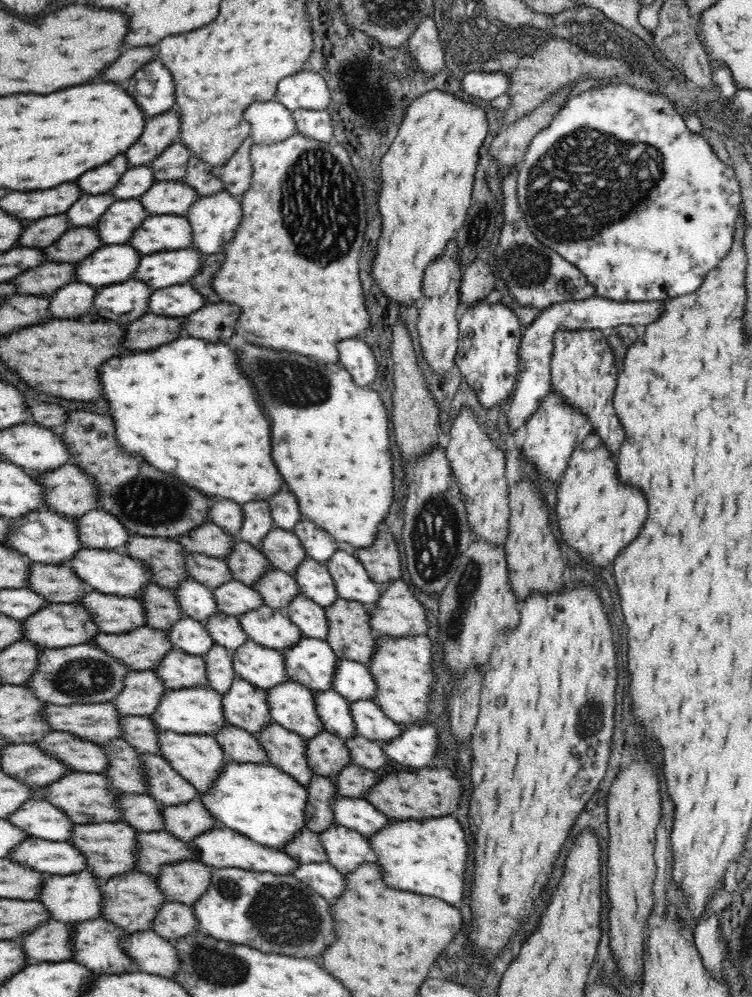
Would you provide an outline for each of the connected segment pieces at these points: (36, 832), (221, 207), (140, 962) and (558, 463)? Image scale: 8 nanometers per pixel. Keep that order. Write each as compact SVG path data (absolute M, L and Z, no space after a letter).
M26 800L6 821L43 840L66 843L73 840L74 823L62 809L54 807L47 800Z
M226 190L210 196L199 195L185 217L192 229L191 248L205 255L224 253L242 222L242 203Z
M153 930L130 932L120 940L120 945L134 959L137 970L172 980L179 974L176 947Z
M551 391L542 398L539 407L526 422L526 439L520 450L546 480L552 480L558 484L574 449L593 432L590 419L586 418L585 414L568 405L560 396Z

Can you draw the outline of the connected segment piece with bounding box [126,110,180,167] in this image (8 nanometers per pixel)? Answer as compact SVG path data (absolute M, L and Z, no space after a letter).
M170 110L146 122L144 134L138 138L134 148L126 152L126 158L134 167L150 165L150 162L160 157L170 144L179 141L180 114Z

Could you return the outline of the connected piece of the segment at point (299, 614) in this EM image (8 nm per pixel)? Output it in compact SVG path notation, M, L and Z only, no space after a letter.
M298 594L285 610L290 620L300 628L304 637L326 641L328 619L323 606L316 604L303 594Z

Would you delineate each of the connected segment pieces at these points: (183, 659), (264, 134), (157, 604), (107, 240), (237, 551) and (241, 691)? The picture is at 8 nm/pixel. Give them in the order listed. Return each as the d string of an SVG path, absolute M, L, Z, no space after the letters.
M176 648L170 650L154 673L166 688L208 687L206 665L201 656L189 655Z
M276 100L250 104L244 118L250 123L249 138L256 144L268 146L297 134L292 111Z
M156 583L148 584L138 600L146 609L148 626L153 629L166 631L168 628L172 628L184 615L178 601L176 601L174 591Z
M136 198L116 200L94 228L106 245L129 244L132 234L149 215L146 207Z
M238 536L234 538L232 552L224 558L233 580L243 582L246 586L254 586L272 567L268 557L262 551Z
M234 676L234 682L226 694L222 694L222 709L227 723L255 734L273 723L270 707L263 688Z

